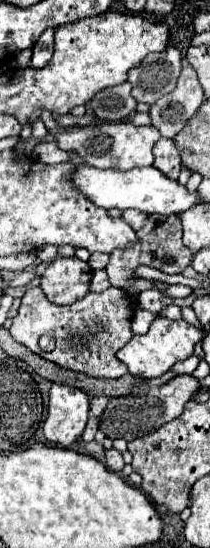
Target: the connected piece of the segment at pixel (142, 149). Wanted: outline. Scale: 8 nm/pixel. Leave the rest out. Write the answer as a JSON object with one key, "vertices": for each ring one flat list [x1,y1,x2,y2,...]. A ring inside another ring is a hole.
{"vertices":[[48,111,42,113,42,121,50,129,50,133,54,133,54,139,62,151,74,151,76,155,86,159,86,163,92,167,132,169,132,167,144,167,144,165,154,163,152,147,160,139,160,133,154,127,136,127,132,123,118,123,118,125,102,125,102,127,64,129,54,123]]}

